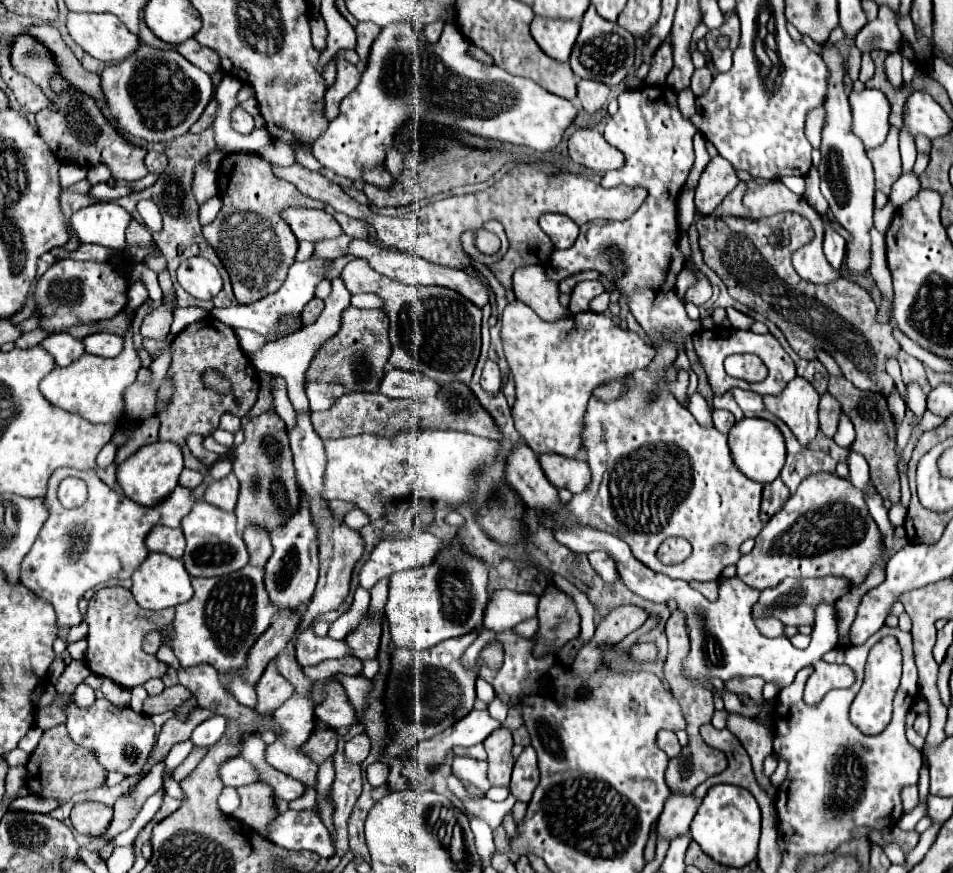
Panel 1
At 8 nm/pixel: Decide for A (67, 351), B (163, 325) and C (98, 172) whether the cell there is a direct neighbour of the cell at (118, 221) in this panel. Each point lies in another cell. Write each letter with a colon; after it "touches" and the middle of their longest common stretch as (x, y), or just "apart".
A: apart
B: apart
C: apart

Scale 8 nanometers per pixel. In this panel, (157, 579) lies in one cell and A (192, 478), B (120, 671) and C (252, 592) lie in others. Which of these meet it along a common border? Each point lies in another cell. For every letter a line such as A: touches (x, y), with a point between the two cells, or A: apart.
A: apart
B: touches (148, 609)
C: touches (191, 596)

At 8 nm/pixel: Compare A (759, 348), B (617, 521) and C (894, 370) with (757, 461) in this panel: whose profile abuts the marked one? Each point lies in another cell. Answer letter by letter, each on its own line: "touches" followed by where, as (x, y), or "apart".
A: apart
B: touches (737, 466)
C: apart

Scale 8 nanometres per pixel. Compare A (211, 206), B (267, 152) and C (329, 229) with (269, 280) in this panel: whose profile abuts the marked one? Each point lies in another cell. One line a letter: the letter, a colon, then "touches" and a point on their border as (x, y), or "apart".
A: touches (218, 213)
B: touches (262, 157)
C: touches (287, 222)

